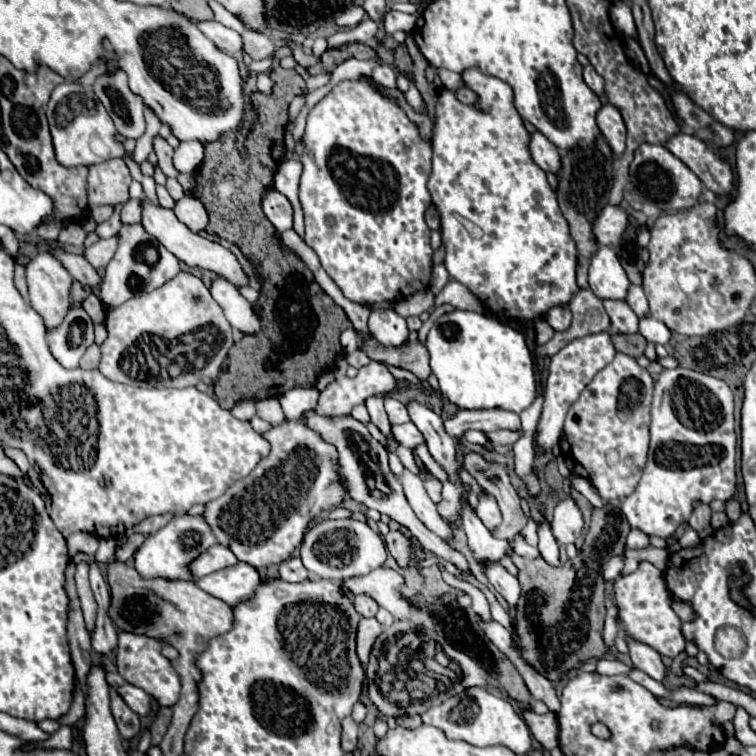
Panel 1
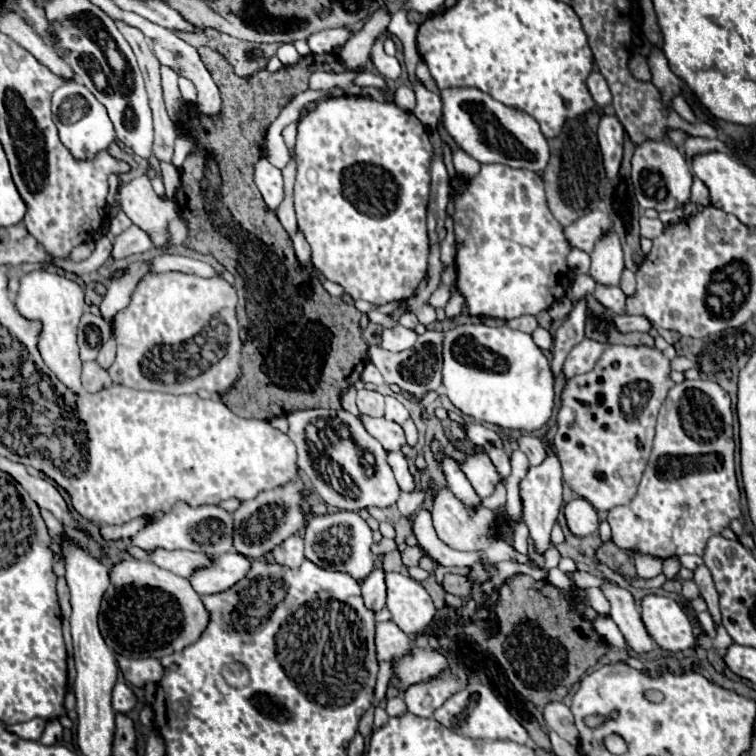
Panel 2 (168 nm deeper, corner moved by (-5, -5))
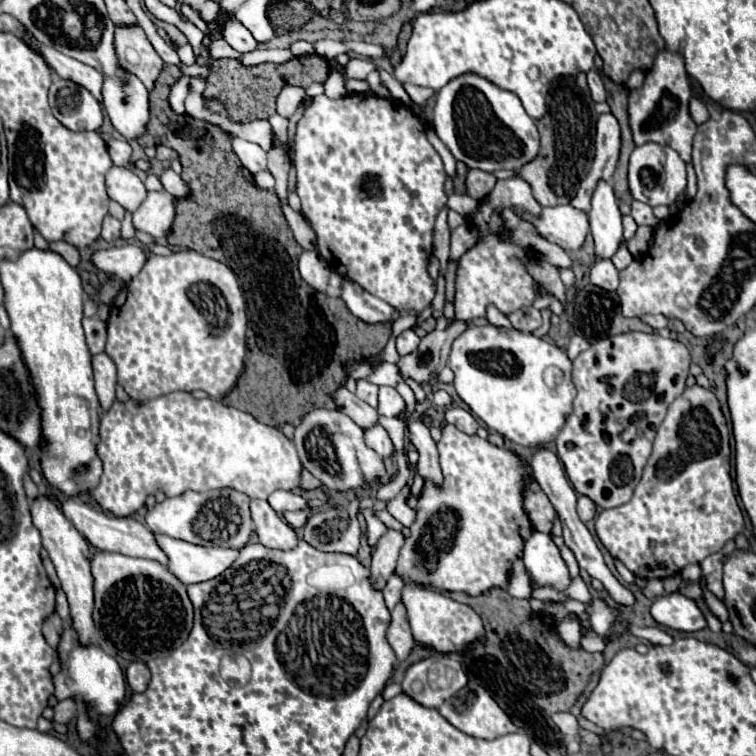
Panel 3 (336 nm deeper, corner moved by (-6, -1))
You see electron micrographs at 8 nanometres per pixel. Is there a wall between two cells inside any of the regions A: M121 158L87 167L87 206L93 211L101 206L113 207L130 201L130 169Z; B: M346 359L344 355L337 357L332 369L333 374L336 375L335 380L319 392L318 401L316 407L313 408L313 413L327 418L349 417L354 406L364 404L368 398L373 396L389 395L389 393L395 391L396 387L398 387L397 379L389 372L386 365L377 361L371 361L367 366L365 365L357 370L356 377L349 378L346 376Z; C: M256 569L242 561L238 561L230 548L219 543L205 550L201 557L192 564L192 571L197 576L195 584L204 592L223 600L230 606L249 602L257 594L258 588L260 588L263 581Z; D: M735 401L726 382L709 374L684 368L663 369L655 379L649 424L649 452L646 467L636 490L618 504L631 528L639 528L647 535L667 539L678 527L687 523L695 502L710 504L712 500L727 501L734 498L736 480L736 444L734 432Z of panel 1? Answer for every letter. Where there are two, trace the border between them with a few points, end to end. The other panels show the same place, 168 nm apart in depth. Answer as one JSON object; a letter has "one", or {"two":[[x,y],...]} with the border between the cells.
{"A":"one","B":"one","C":{"two":[[239,561],[235,565],[229,565],[197,578]]},"D":"one"}

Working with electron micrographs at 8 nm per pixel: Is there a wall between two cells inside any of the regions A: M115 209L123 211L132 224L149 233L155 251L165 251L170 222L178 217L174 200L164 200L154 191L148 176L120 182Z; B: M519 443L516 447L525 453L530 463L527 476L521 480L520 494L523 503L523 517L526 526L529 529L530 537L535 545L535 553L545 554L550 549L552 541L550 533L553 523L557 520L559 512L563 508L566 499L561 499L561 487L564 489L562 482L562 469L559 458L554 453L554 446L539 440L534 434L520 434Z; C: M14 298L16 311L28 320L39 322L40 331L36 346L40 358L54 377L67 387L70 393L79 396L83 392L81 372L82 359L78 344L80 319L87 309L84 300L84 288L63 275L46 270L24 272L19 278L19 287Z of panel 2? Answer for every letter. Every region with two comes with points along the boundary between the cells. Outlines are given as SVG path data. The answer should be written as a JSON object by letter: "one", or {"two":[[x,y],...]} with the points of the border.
{"A":"one","B":{"two":[[546,445],[546,456],[544,459],[539,464],[530,466]]},"C":"one"}

